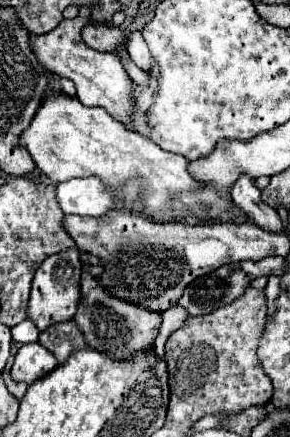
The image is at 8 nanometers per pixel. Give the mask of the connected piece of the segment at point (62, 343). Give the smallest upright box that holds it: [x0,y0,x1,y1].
[40,321,86,363]

